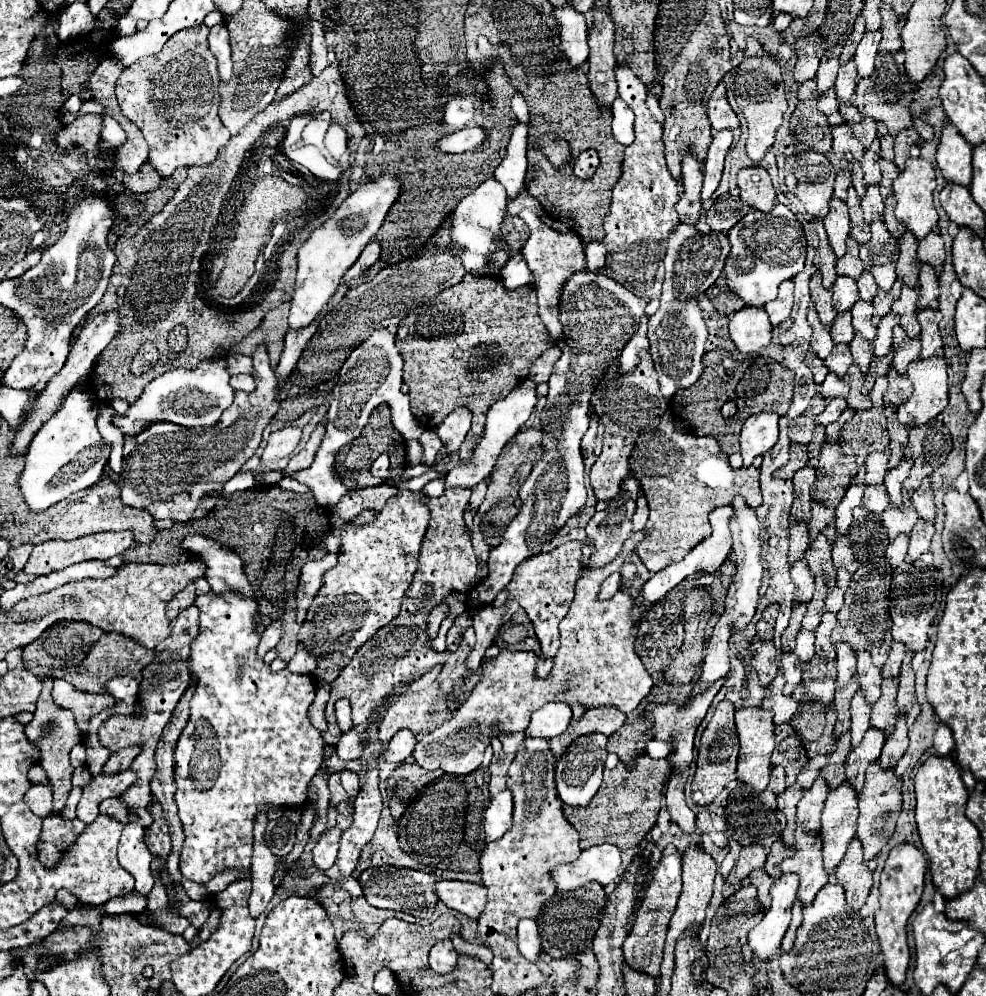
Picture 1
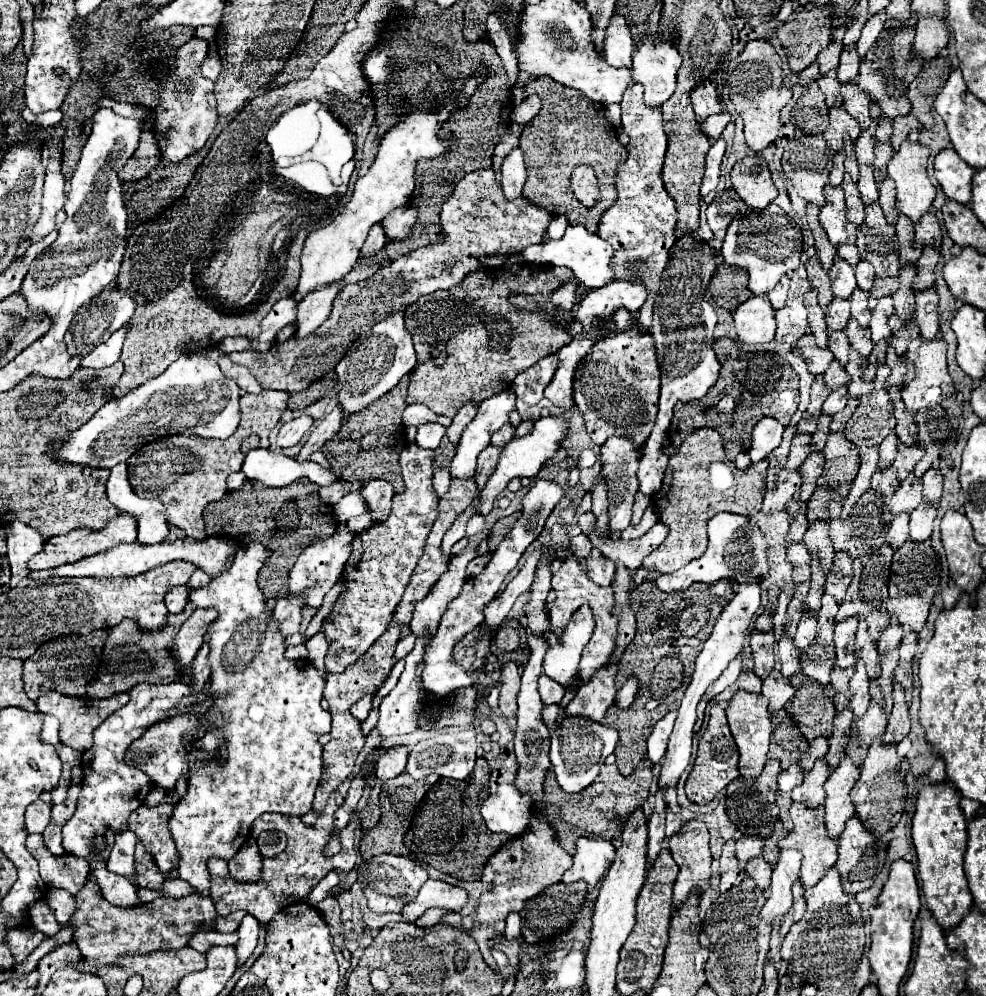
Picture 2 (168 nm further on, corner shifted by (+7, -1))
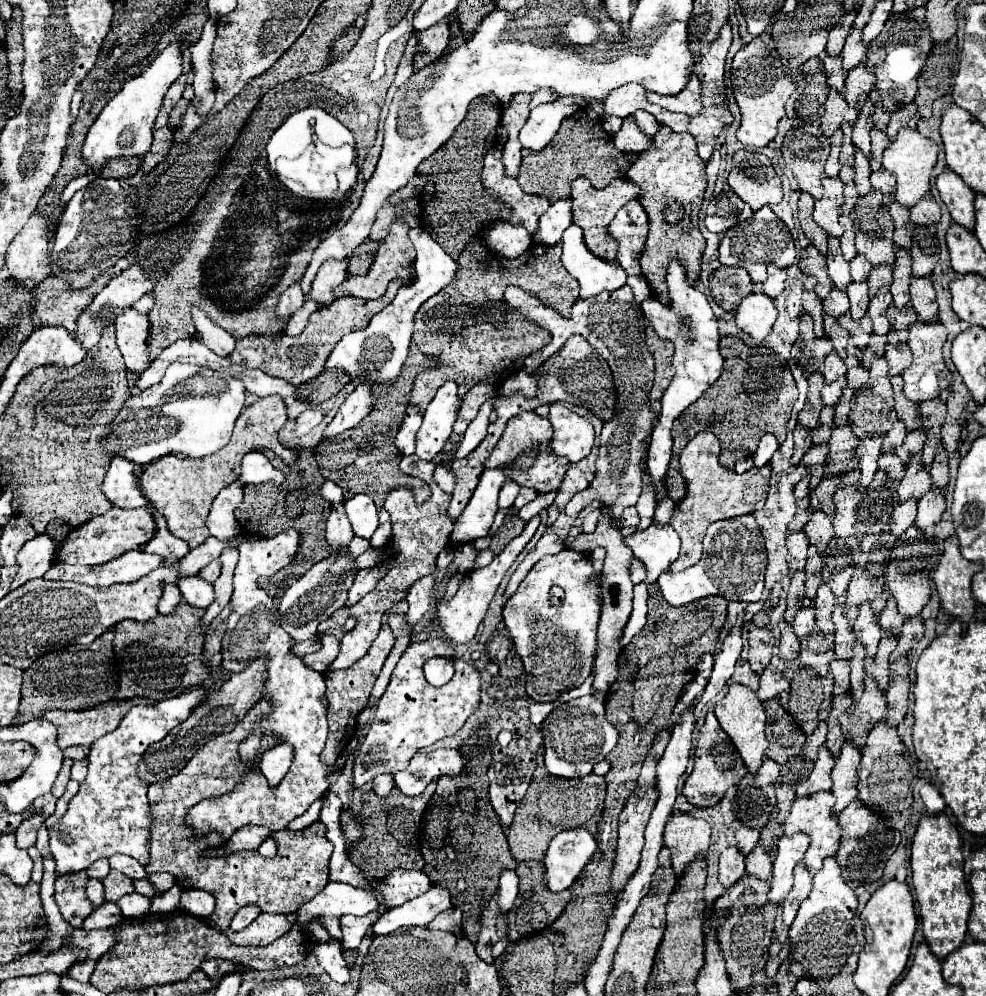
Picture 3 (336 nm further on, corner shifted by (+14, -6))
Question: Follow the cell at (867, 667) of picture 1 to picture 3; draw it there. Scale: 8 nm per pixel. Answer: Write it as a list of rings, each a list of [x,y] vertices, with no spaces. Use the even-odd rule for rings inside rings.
[[[867,602],[861,604],[861,608],[859,608],[859,616],[855,620],[855,630],[859,632],[859,640],[865,646],[867,656],[873,658],[873,654],[877,652],[877,644],[881,640],[881,628],[879,628],[877,618]]]

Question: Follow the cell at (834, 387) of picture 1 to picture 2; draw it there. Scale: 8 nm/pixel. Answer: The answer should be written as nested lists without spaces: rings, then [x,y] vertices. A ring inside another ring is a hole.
[[[834,359],[834,363],[830,363],[830,367],[822,379],[830,389],[838,389],[838,387],[850,383],[850,375],[844,371],[844,367],[840,363],[836,363],[836,359]]]

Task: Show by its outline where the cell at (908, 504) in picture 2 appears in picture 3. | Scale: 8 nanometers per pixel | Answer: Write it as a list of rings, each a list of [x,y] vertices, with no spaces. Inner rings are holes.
[[[915,456],[909,464],[907,464],[907,472],[905,478],[901,480],[897,494],[899,494],[899,502],[907,502],[907,500],[919,500],[925,492],[931,490],[929,484],[929,472],[927,468],[921,464],[921,458]]]

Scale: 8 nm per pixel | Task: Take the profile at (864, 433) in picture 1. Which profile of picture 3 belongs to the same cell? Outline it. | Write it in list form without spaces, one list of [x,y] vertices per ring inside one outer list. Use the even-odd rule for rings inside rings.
[[[875,358],[869,374],[869,382],[855,390],[851,400],[849,426],[857,438],[885,436],[885,432],[889,432],[897,420],[891,382],[887,376],[887,362],[883,358]]]

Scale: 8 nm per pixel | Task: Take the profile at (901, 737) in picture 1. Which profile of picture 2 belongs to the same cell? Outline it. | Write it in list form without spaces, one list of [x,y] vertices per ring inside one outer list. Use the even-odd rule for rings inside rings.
[[[894,683],[894,707],[888,715],[888,727],[884,733],[884,743],[902,741],[910,731],[910,715],[908,715],[908,703],[906,703],[906,691],[900,683]]]

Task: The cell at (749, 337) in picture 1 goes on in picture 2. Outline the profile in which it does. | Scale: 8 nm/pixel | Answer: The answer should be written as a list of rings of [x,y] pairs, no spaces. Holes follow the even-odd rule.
[[[754,295],[734,311],[734,325],[742,343],[766,343],[774,339],[774,309],[764,295]]]

